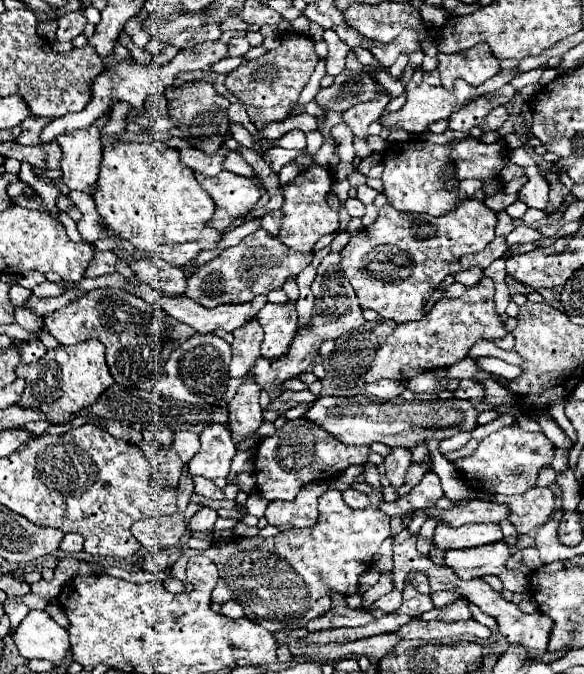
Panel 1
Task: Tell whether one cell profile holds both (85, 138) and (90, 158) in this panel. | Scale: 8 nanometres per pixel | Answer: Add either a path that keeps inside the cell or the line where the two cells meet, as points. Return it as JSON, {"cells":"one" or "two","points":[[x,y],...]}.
{"cells":"one","points":[[82,148]]}

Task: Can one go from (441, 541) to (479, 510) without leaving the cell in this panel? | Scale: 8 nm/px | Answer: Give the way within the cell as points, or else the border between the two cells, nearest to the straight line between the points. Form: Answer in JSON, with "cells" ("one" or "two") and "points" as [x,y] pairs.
{"cells":"two","points":[[441,522],[446,522],[447,524],[453,525],[454,527],[461,527],[462,525],[467,525],[470,523],[500,524]]}

